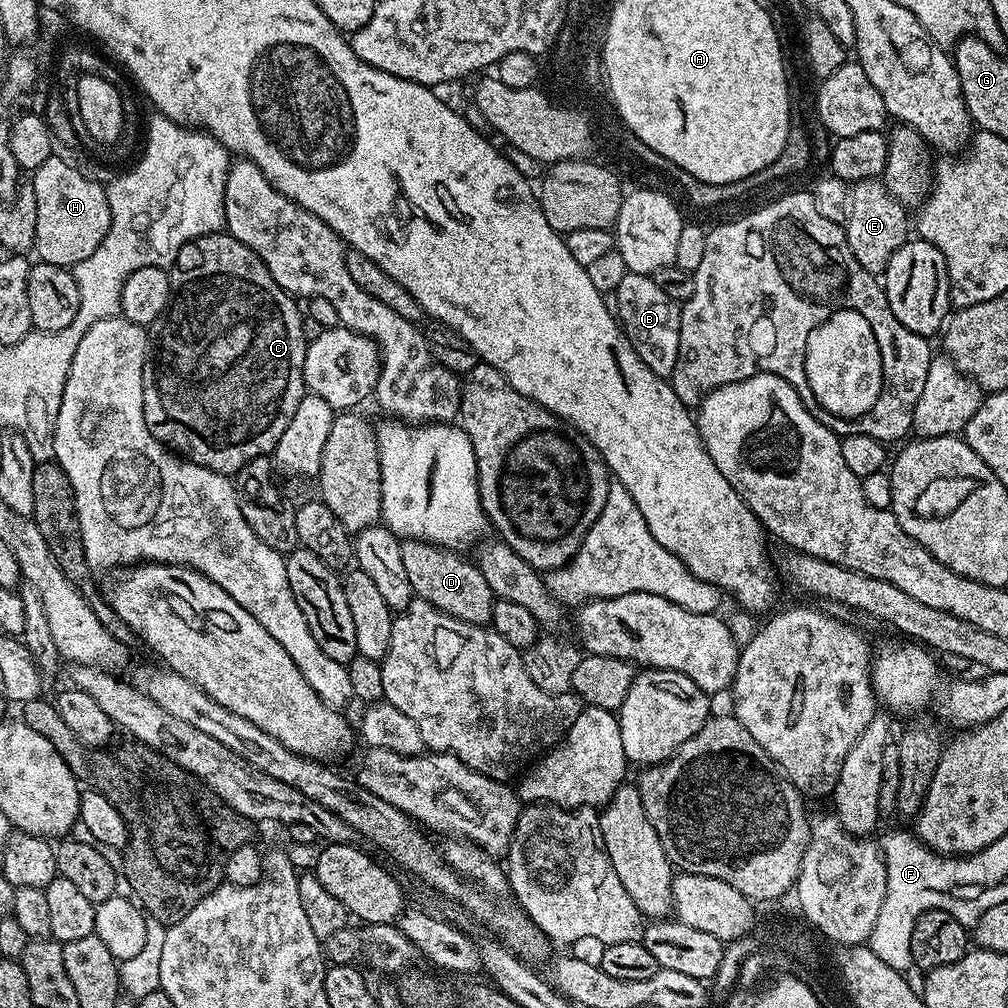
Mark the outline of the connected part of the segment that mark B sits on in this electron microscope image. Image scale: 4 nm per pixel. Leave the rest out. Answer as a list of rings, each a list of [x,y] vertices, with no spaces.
[[[628,272],[614,293],[614,315],[626,338],[634,346],[638,358],[642,358],[642,362],[646,362],[654,374],[668,378],[678,358],[681,305],[674,300],[666,302],[666,297],[668,295],[656,285],[653,277]]]

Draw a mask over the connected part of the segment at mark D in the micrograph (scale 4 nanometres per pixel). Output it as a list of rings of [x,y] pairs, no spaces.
[[[405,540],[400,545],[402,550],[402,562],[406,569],[406,574],[410,577],[413,597],[430,602],[439,612],[445,612],[448,616],[458,618],[462,622],[471,624],[491,625],[496,596],[490,590],[490,582],[482,578],[482,570],[479,563],[467,560],[467,555],[451,548],[442,548],[439,544],[430,544],[421,540]]]

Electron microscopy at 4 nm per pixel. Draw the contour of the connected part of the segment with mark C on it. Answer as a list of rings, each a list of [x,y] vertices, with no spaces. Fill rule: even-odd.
[[[224,230],[211,232],[208,236],[199,236],[186,242],[186,246],[178,250],[178,258],[170,269],[168,281],[170,282],[168,307],[164,309],[164,315],[150,325],[148,332],[148,361],[144,364],[144,385],[142,386],[142,406],[146,426],[150,434],[154,434],[154,438],[159,440],[165,448],[175,450],[185,460],[193,460],[198,466],[206,466],[218,474],[232,478],[238,470],[242,470],[242,466],[246,466],[246,462],[259,456],[275,453],[278,438],[282,438],[282,430],[290,426],[290,418],[294,418],[294,410],[298,410],[298,402],[306,394],[304,355],[308,349],[308,341],[302,334],[304,321],[302,308],[293,297],[278,286],[278,282],[274,282],[270,270],[260,261],[258,254],[242,246],[238,238],[229,236]]]

